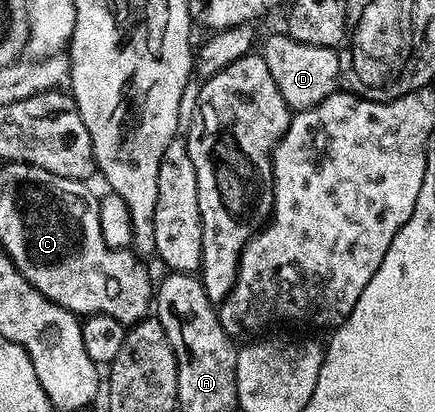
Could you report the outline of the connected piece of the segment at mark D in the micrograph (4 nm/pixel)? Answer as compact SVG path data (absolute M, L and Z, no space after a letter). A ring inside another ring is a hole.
M281 33L281 35L271 36L266 41L265 48L260 48L259 54L267 61L267 70L270 71L275 85L279 85L279 93L283 93L283 101L294 112L311 109L338 90L337 78L341 75L341 59L334 48L323 45L305 45L303 41L292 39L288 33Z

